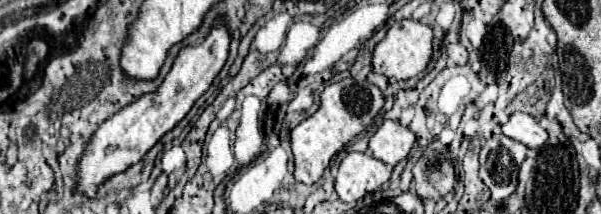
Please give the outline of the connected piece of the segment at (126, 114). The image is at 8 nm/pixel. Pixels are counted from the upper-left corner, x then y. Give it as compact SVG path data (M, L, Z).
M219 17L219 23L215 23L209 31L209 35L199 45L189 45L179 51L175 57L171 71L163 79L163 83L153 91L141 95L131 105L123 107L119 113L109 117L91 139L91 145L87 145L87 153L79 161L79 191L87 197L95 197L95 191L99 183L103 183L107 177L125 171L133 163L139 163L143 155L167 133L171 131L193 107L193 103L209 89L213 79L223 69L227 55L229 55L229 29L227 19Z

